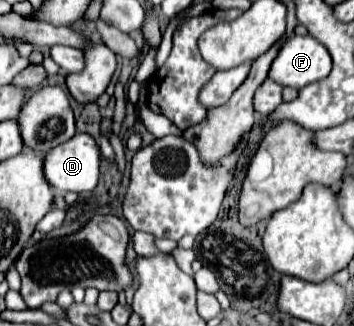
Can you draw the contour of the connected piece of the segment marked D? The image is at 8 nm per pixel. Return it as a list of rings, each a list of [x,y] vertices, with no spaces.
[[[87,133],[73,135],[73,139],[53,147],[43,157],[43,175],[45,175],[45,181],[55,191],[61,191],[61,193],[67,193],[67,191],[73,191],[73,193],[93,191],[97,181],[99,181],[99,145]]]

